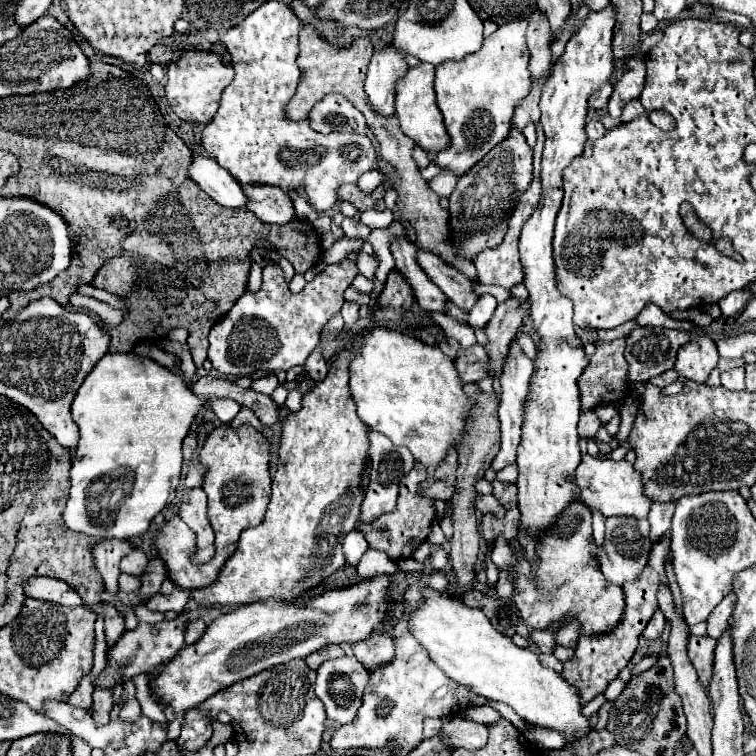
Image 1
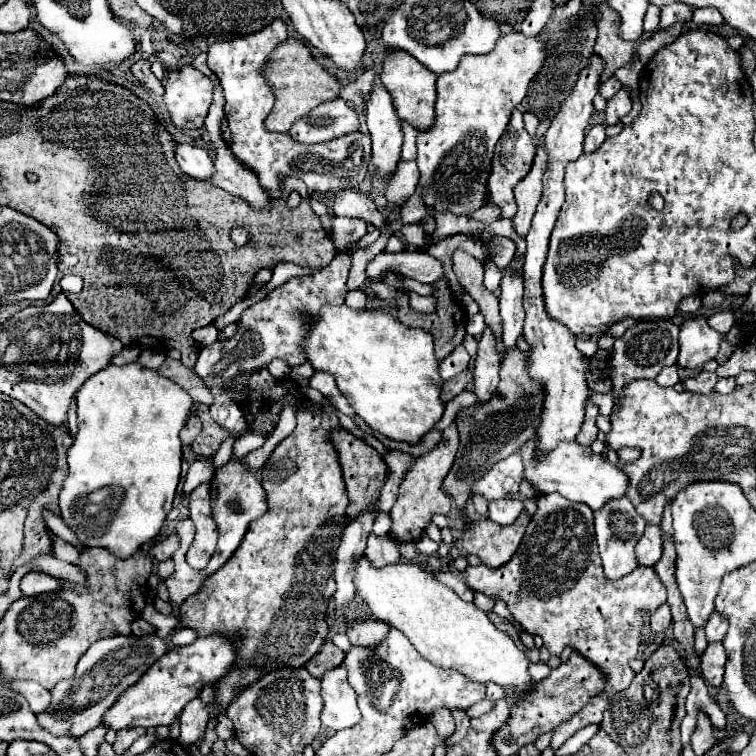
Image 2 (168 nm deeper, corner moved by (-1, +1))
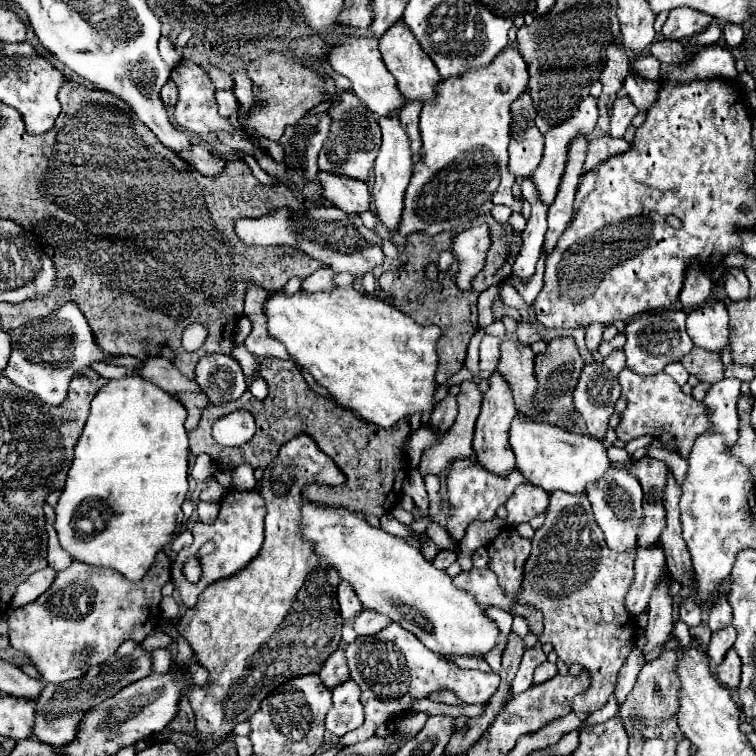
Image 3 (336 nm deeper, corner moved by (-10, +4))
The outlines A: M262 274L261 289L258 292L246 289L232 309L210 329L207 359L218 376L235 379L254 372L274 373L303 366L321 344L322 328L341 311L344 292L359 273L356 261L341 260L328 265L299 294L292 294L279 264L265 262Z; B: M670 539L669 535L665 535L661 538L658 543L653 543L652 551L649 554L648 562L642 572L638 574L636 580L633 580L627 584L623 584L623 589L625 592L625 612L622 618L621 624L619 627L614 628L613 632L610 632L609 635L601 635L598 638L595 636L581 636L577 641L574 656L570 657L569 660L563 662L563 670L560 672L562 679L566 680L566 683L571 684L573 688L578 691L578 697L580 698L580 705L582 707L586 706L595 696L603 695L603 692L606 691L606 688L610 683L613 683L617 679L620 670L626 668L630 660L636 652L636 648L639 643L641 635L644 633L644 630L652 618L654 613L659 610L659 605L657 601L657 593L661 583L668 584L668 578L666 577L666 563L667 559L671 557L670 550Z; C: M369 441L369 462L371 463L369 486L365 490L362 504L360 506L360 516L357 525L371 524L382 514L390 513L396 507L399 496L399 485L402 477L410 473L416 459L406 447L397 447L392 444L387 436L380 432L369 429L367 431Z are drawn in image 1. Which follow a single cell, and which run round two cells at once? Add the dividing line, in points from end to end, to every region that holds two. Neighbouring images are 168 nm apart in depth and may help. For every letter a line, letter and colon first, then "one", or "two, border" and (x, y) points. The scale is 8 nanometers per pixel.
A: one
B: one
C: one

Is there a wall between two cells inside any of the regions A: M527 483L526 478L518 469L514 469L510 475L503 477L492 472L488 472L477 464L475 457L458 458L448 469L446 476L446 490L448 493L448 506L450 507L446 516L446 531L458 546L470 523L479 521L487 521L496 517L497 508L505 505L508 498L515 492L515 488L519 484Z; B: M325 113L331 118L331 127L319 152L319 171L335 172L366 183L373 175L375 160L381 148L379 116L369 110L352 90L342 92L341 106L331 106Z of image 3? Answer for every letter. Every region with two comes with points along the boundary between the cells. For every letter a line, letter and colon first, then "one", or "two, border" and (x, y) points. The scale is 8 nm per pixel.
A: one
B: one

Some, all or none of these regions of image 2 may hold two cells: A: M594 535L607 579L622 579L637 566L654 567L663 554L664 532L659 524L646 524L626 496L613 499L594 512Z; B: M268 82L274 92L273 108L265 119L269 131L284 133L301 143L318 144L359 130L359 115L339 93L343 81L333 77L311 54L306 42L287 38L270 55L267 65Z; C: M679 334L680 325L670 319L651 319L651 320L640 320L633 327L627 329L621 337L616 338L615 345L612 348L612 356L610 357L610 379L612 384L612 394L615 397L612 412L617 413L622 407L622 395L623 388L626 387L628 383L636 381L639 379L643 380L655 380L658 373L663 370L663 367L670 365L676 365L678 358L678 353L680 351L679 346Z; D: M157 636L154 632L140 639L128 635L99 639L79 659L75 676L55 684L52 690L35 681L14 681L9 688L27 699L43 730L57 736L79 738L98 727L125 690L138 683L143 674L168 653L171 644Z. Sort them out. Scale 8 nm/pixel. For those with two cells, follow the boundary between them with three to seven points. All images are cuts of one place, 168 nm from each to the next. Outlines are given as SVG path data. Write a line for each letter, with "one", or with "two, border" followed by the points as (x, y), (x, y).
A: two, border (646, 524), (642, 535), (634, 547), (638, 565)
B: two, border (338, 98), (330, 98), (317, 104), (287, 131), (287, 135)
C: one
D: two, border (51, 690), (50, 704), (46, 710), (36, 716)

